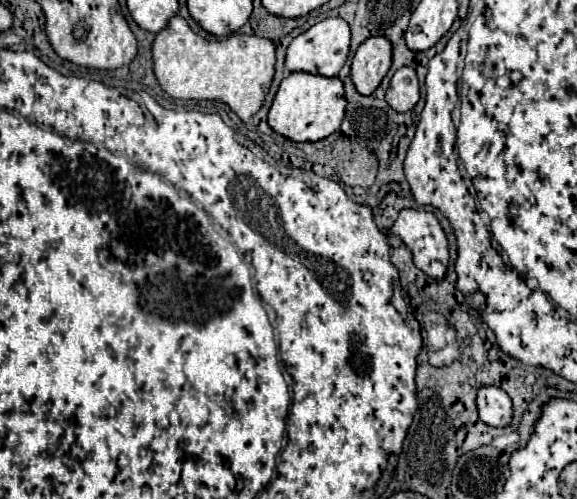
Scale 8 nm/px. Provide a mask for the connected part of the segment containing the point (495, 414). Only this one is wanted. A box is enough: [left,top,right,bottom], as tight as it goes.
[476,386,512,426]

